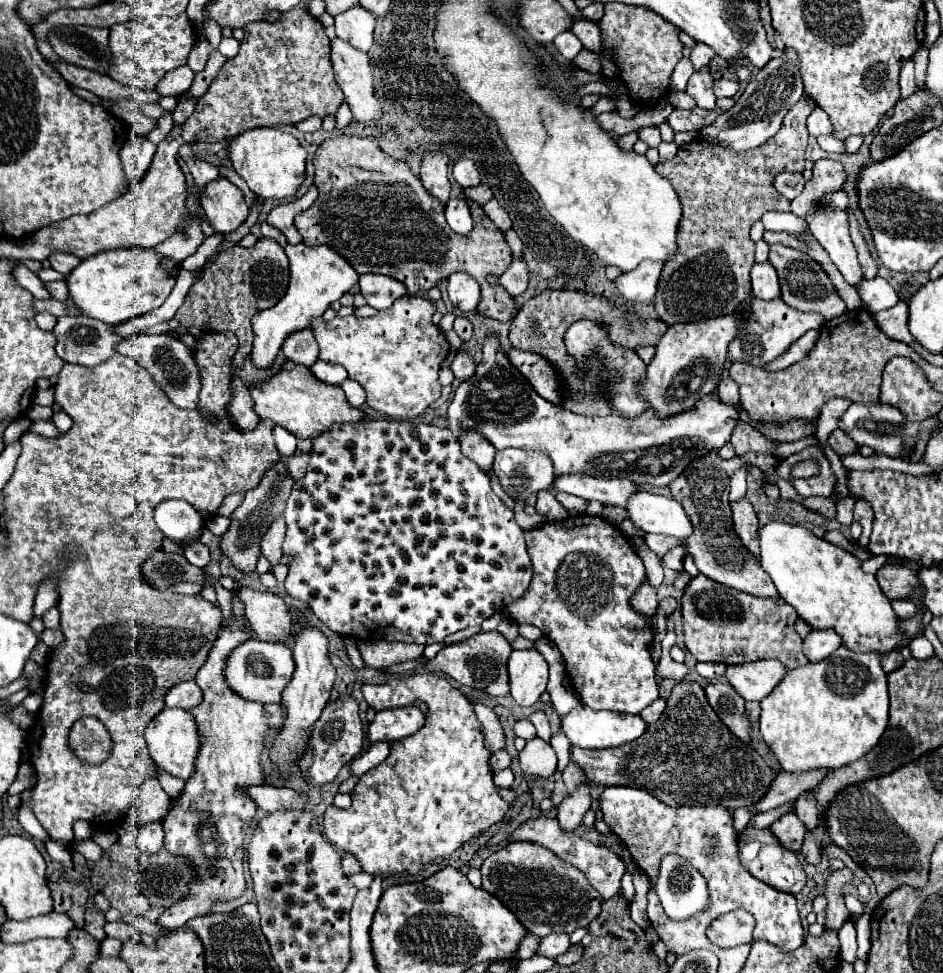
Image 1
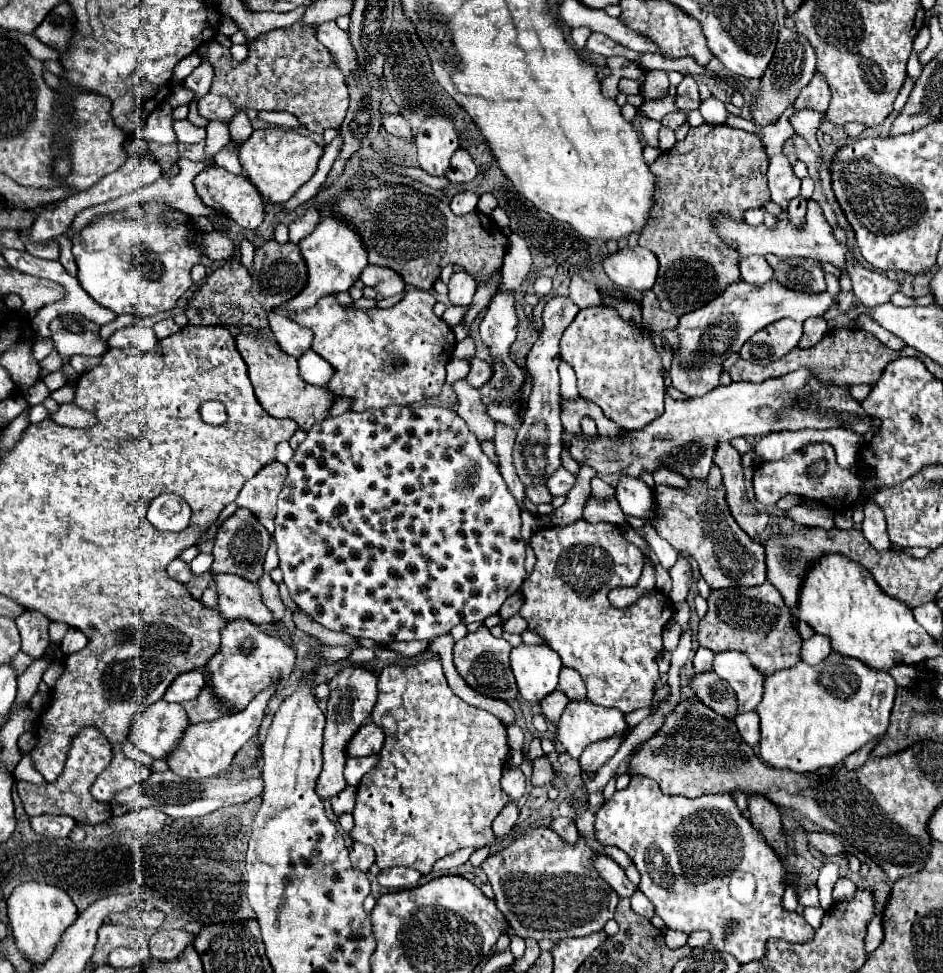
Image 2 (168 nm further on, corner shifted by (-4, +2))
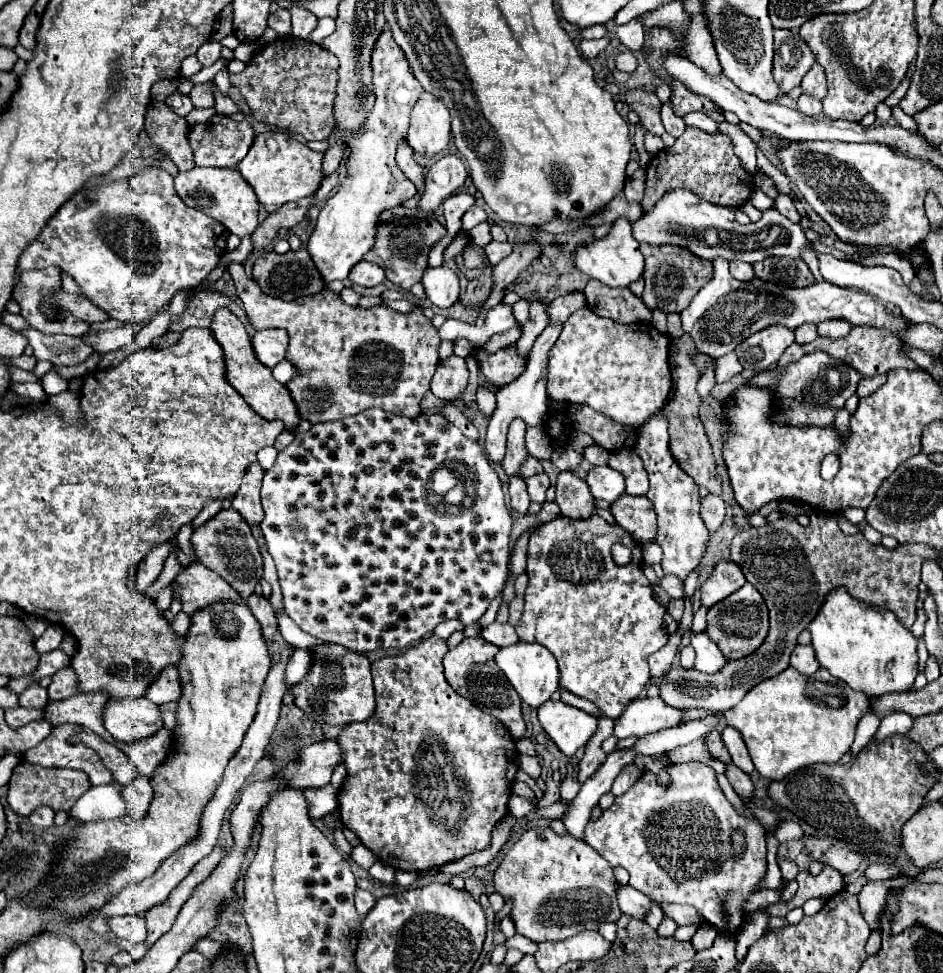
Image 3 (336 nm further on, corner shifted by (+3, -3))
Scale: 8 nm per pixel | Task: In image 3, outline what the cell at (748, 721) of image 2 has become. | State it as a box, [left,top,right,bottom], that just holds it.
[722,727,754,773]

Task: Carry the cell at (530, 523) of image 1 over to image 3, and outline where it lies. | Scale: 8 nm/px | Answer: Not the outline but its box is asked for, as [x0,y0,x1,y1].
[484,325,562,463]

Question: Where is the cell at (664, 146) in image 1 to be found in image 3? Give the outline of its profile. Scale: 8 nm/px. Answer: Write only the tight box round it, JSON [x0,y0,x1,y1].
[662,101,686,137]

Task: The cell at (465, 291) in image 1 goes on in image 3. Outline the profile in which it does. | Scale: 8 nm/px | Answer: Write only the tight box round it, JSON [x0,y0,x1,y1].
[422,265,460,309]

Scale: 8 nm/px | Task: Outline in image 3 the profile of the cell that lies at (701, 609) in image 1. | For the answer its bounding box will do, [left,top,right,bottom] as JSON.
[706,583,770,659]

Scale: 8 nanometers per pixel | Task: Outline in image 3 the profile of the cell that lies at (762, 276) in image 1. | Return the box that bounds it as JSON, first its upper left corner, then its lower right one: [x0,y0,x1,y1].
[730,261,756,281]

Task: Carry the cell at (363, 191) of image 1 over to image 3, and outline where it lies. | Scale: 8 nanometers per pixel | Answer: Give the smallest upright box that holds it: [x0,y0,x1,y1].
[364,217,448,291]

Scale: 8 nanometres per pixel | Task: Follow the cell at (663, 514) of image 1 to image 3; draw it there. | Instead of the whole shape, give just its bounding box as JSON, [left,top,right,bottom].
[586,465,626,503]

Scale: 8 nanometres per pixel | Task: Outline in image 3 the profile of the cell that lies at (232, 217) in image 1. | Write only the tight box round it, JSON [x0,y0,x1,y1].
[174,167,260,237]

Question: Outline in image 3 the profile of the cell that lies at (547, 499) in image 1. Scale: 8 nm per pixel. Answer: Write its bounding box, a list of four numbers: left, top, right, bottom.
[510,477,530,515]

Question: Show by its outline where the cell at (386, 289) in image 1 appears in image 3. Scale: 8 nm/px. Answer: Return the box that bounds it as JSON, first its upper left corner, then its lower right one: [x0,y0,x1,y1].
[348,261,386,287]

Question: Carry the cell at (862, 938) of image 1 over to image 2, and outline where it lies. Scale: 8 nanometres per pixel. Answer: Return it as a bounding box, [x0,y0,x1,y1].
[865,916,883,952]

